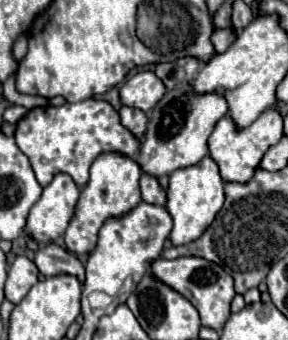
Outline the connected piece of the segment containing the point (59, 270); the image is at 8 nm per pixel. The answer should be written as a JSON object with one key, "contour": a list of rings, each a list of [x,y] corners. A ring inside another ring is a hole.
{"contour":[[[48,243],[42,245],[36,253],[34,253],[34,263],[38,267],[38,271],[44,277],[52,277],[52,275],[74,275],[80,281],[84,281],[84,265],[76,259],[74,253],[58,247],[56,243]]]}

